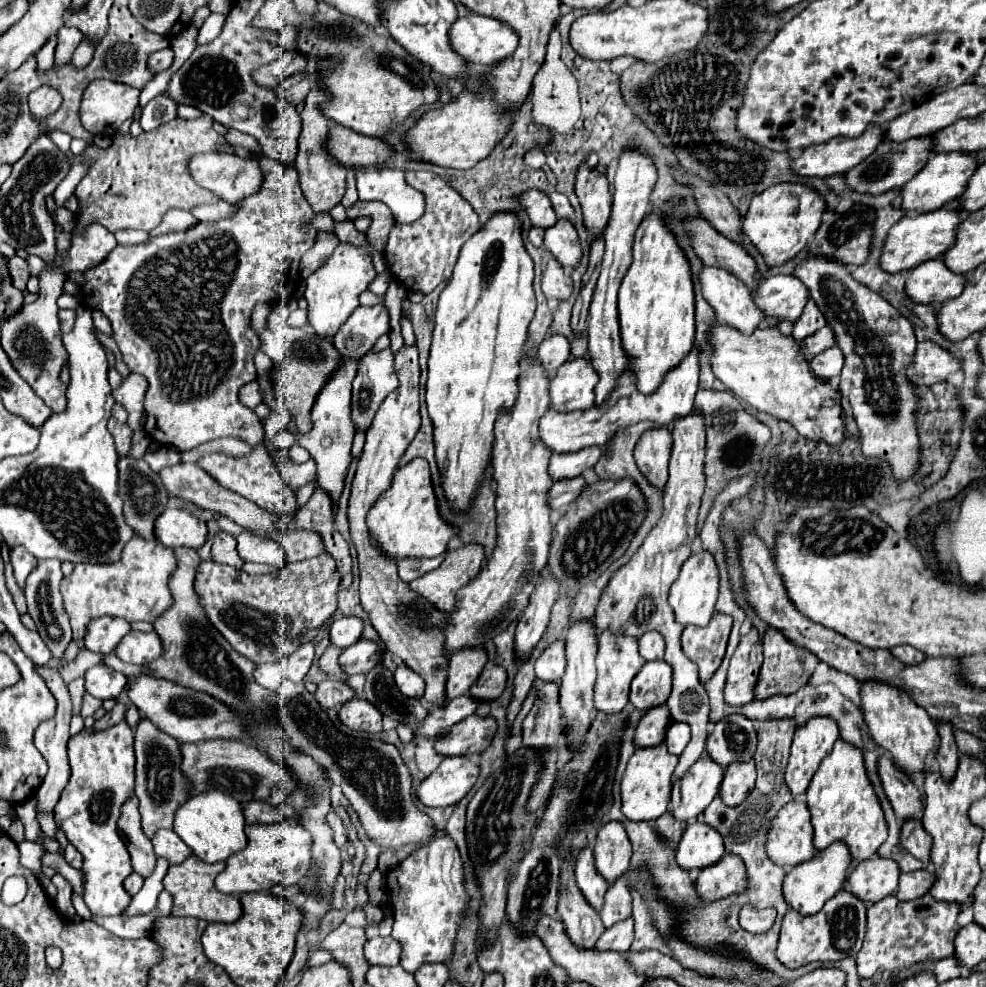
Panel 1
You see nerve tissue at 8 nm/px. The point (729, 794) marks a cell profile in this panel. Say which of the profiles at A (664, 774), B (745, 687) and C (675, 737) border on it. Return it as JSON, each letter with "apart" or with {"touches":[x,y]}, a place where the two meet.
{"A":"apart","B":"apart","C":"apart"}

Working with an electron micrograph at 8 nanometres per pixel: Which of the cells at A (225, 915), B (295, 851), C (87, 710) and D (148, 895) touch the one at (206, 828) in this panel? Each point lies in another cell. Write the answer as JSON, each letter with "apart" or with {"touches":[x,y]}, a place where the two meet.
{"A":{"touches":[206,861]},"B":{"touches":[241,848]},"C":"apart","D":"apart"}

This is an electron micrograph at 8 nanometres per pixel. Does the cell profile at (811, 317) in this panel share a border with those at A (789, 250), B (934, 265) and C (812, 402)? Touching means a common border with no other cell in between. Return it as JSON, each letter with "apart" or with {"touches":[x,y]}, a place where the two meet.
{"A":"apart","B":"apart","C":{"touches":[796,339]}}

